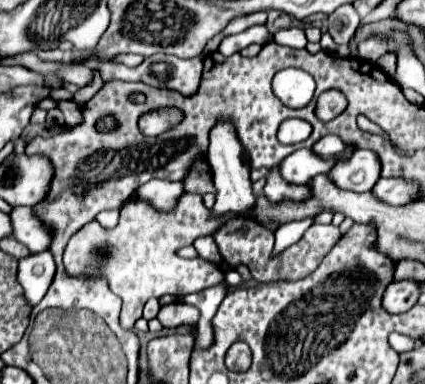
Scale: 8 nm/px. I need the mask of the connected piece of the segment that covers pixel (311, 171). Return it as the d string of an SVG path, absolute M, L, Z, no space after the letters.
M299 149L299 151L291 153L289 157L285 157L285 161L281 163L281 175L289 183L305 185L313 177L317 177L321 173L329 173L339 159L341 159L341 153L325 159L325 157L315 155L313 149Z

